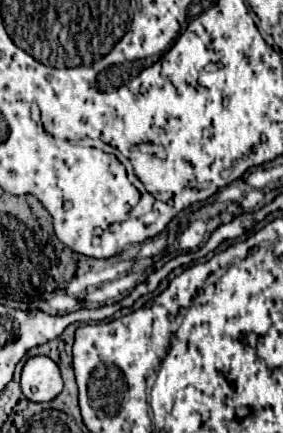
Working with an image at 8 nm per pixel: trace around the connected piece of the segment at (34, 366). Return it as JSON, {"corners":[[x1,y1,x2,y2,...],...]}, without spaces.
{"corners":[[33,356,21,372,21,390,33,402,51,402,63,388,59,366,49,356]]}

